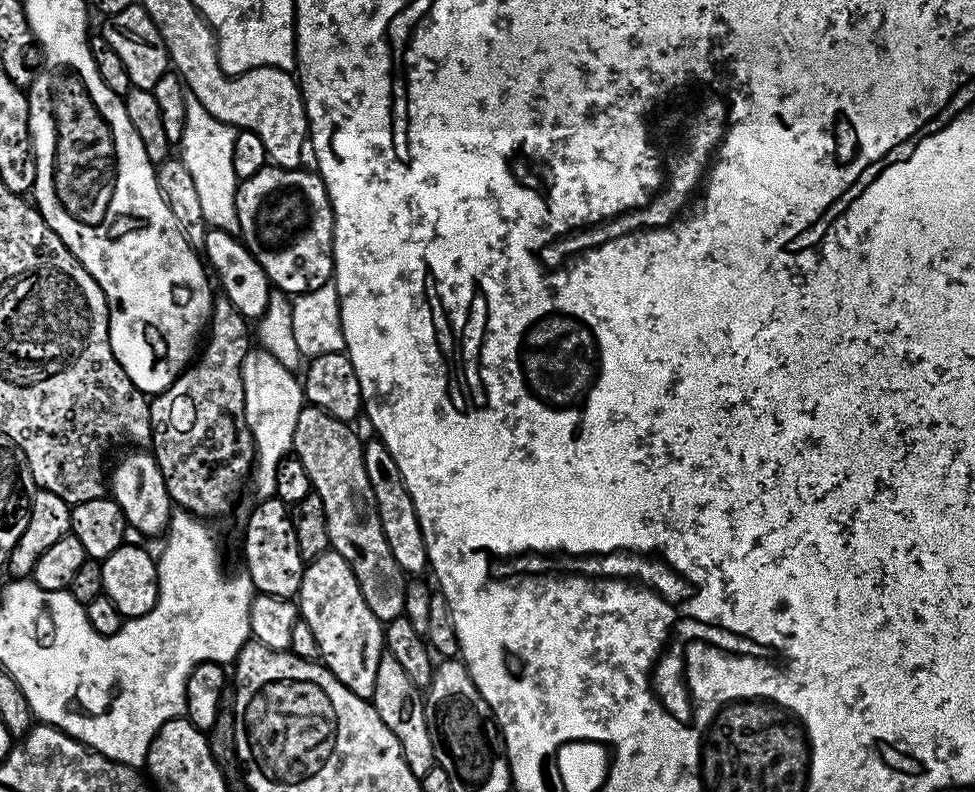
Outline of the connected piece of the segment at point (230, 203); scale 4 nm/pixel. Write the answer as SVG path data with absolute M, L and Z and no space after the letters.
M186 95L186 122L178 138L178 159L186 166L186 170L190 170L190 178L194 178L205 225L233 234L239 233L240 230L236 209L236 136L238 129L214 118L214 114L210 114L210 110L206 110L206 106L198 102L198 98Z

